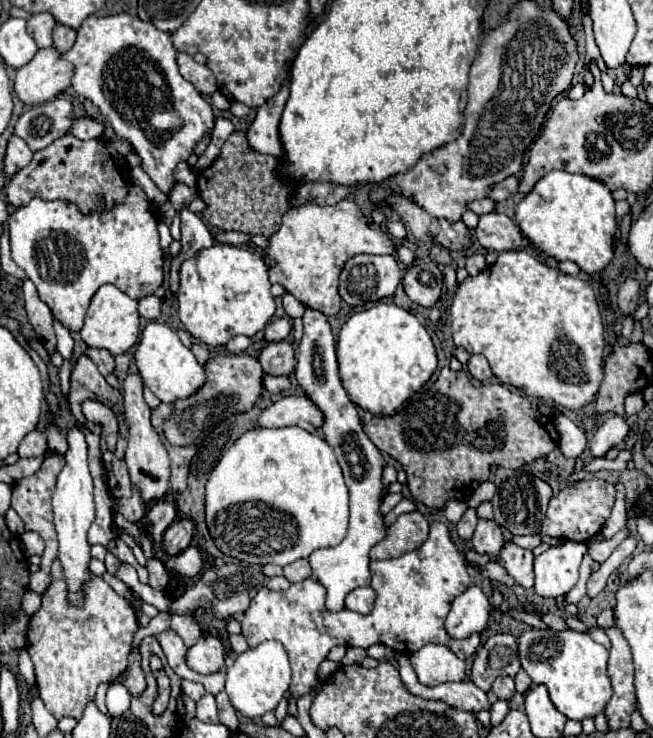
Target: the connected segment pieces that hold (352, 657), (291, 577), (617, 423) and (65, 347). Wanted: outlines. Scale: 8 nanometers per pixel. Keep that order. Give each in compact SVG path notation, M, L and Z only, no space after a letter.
M350 647L342 659L342 665L352 665L352 663L360 663L366 657L366 651L360 647Z
M298 559L298 561L294 561L294 563L290 563L290 565L284 567L284 577L290 583L300 583L300 581L304 581L304 579L310 577L310 571L312 569L310 569L308 559Z
M610 415L604 419L604 423L596 429L592 435L592 441L588 443L592 457L604 457L612 447L618 447L628 435L628 423L620 415Z
M54 321L54 331L56 331L56 339L58 339L58 351L64 359L68 359L72 355L72 347L74 347L74 341L70 337L70 331L60 323L60 321Z

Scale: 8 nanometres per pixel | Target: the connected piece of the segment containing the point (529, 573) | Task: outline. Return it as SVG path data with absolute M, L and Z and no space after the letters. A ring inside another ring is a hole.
M506 543L502 549L502 565L506 567L506 571L512 575L512 579L524 587L524 589L532 589L534 587L534 571L532 571L532 551L522 549L514 543Z

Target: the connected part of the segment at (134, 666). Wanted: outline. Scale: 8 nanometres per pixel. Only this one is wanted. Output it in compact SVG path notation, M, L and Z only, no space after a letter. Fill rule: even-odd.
M130 651L128 655L128 667L126 667L126 679L122 681L126 685L126 689L136 697L146 689L146 681L144 681L144 673L140 669L140 653L138 651Z

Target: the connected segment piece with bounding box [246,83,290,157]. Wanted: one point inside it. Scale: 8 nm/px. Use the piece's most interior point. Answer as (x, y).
(263, 135)

